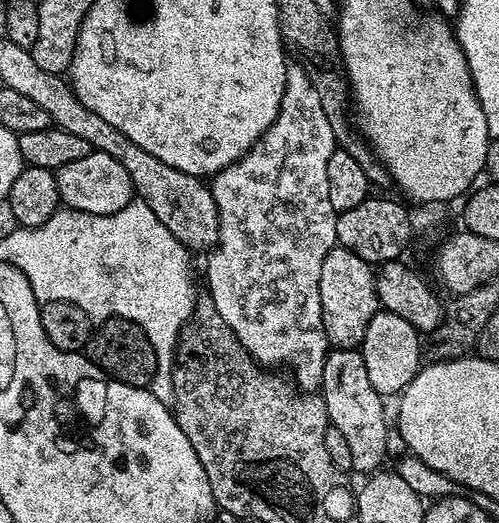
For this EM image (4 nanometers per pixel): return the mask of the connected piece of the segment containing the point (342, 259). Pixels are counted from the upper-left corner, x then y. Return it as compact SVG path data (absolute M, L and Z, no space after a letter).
M337 244L322 262L320 295L322 296L322 320L328 341L333 347L350 350L359 347L366 336L366 326L378 309L376 277L373 267L354 252Z

